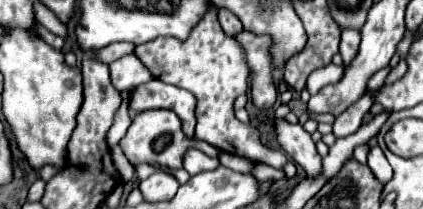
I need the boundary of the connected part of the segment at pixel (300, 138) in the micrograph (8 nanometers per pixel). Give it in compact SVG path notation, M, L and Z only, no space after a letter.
M275 118L275 132L281 150L289 156L289 160L301 166L307 176L317 176L321 172L321 156L301 124L289 124L283 118Z

